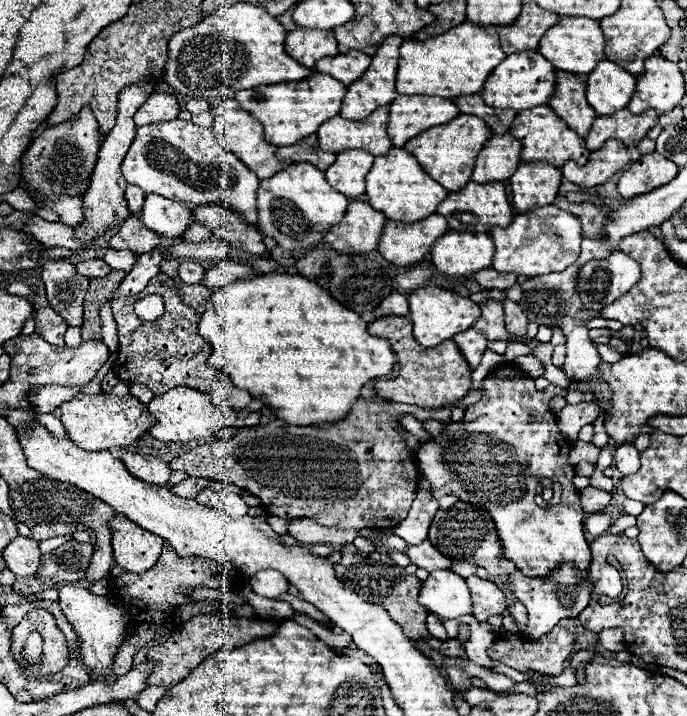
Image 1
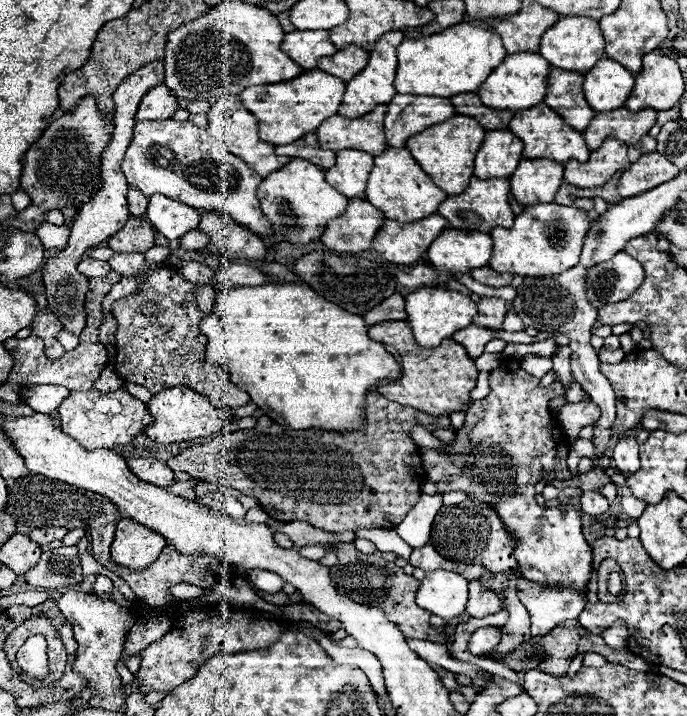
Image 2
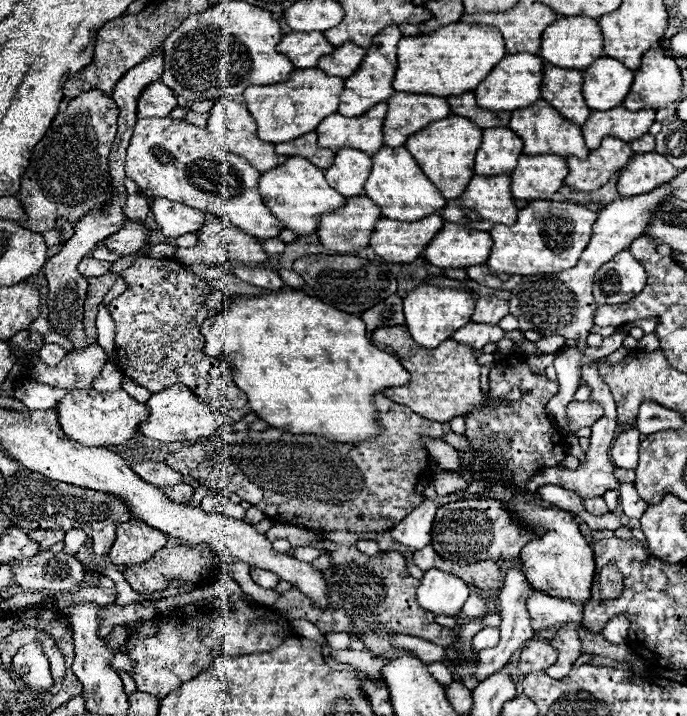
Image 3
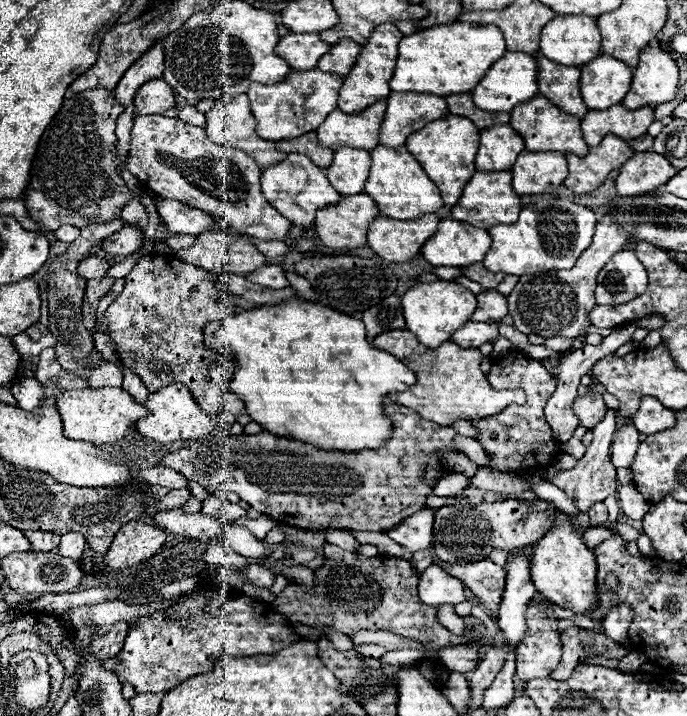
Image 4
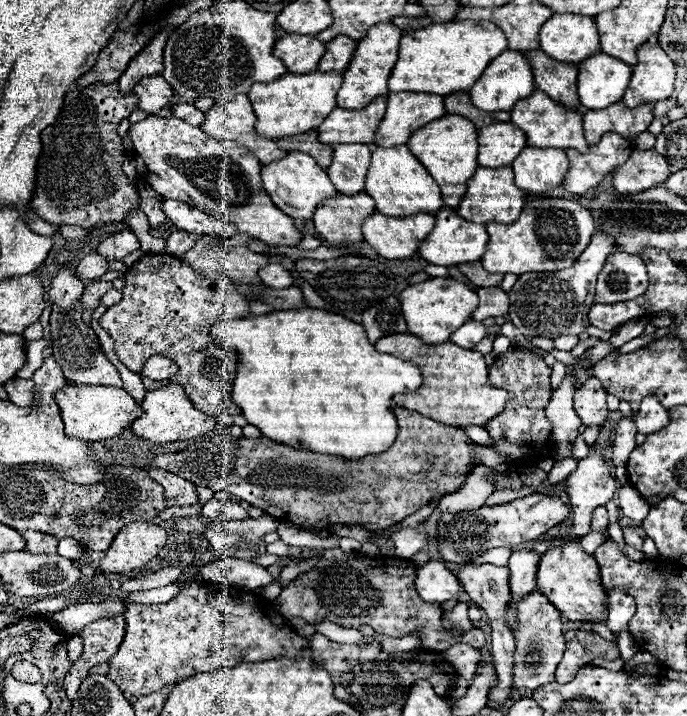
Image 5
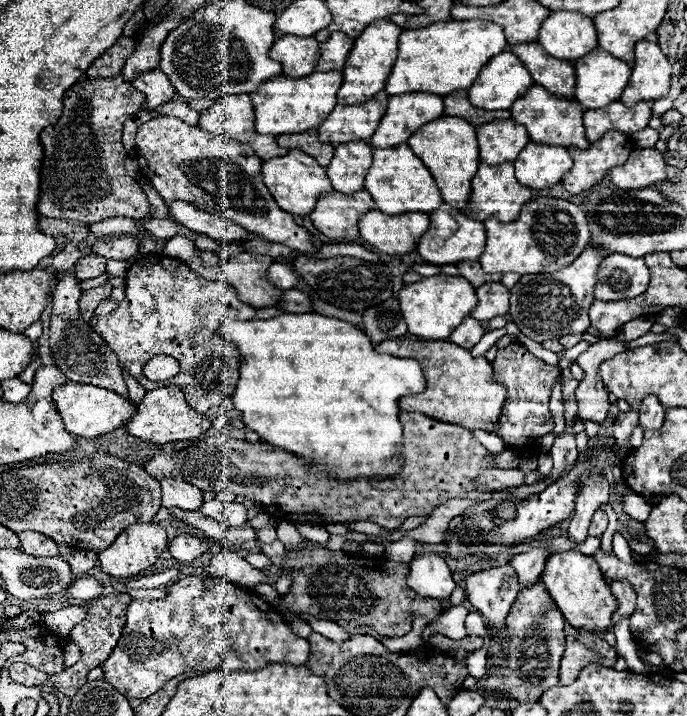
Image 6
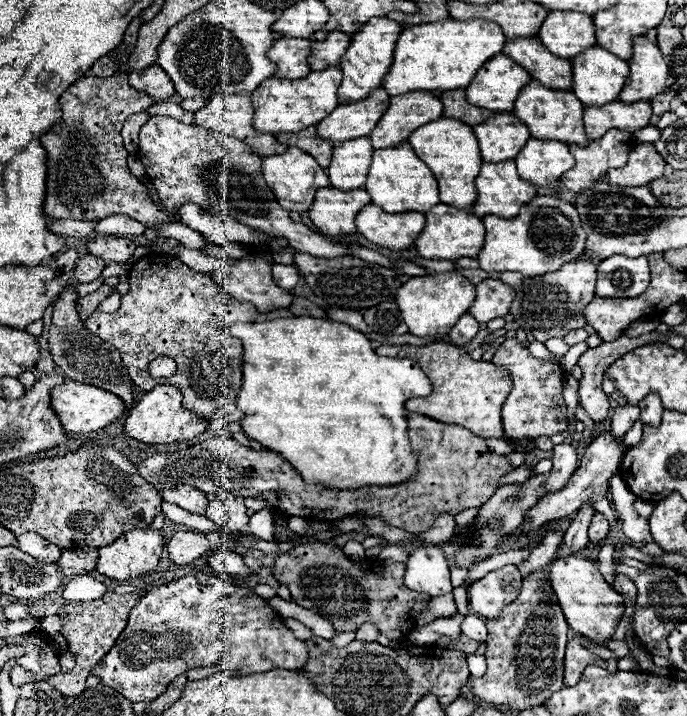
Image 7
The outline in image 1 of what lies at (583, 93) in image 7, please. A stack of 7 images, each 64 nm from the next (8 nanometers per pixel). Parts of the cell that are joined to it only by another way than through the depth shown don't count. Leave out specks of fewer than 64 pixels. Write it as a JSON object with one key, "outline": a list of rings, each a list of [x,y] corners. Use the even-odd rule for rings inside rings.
{"outline":[[[602,60],[586,76],[588,104],[600,116],[626,108],[634,90],[636,90],[636,76],[626,72],[618,64],[612,64],[610,60]]]}

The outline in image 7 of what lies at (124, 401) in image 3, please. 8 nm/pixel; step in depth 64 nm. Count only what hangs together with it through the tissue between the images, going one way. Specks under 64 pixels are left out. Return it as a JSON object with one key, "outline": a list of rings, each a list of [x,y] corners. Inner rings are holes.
{"outline":[[[66,378],[62,384],[58,384],[50,390],[50,406],[56,412],[56,416],[60,418],[64,430],[82,432],[82,434],[100,430],[100,428],[116,422],[124,414],[124,408],[126,408],[124,402],[120,398],[116,398],[112,392],[106,392],[92,384],[76,382],[70,378]]]}

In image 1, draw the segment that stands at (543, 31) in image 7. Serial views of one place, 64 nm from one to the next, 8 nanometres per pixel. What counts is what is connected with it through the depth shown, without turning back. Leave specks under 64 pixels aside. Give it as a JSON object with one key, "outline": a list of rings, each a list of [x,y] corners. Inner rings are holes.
{"outline":[[[568,16],[568,18],[560,18],[560,22],[556,26],[552,26],[540,40],[540,48],[538,52],[558,70],[564,72],[572,72],[572,74],[588,74],[596,68],[598,62],[602,62],[604,56],[604,36],[602,36],[602,28],[596,20],[588,20],[582,16]]]}

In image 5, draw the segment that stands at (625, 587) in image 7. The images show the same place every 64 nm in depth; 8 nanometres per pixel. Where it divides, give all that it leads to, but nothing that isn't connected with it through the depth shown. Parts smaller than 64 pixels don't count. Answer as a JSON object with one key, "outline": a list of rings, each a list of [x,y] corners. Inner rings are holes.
{"outline":[[[614,588],[608,592],[608,602],[610,602],[610,610],[608,610],[608,620],[606,626],[618,634],[620,630],[624,630],[630,622],[630,618],[636,612],[636,602],[630,594],[626,594],[624,590],[620,592],[620,588]]]}

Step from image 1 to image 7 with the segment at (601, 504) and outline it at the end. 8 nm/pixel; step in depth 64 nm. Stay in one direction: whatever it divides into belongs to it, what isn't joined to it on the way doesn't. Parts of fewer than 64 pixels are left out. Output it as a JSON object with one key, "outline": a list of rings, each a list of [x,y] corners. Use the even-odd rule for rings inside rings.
{"outline":[[[594,514],[592,522],[590,522],[590,530],[588,530],[588,536],[590,536],[590,542],[598,542],[602,544],[610,534],[610,524],[606,520],[604,514]]]}

